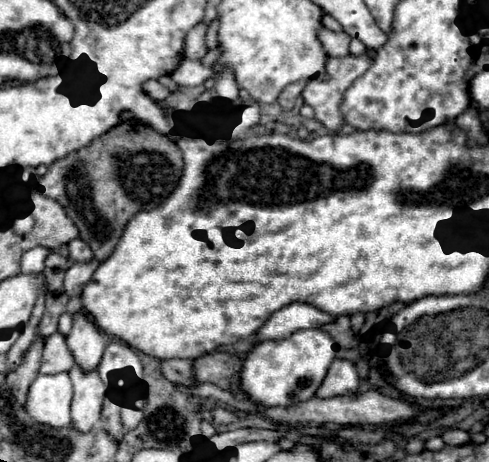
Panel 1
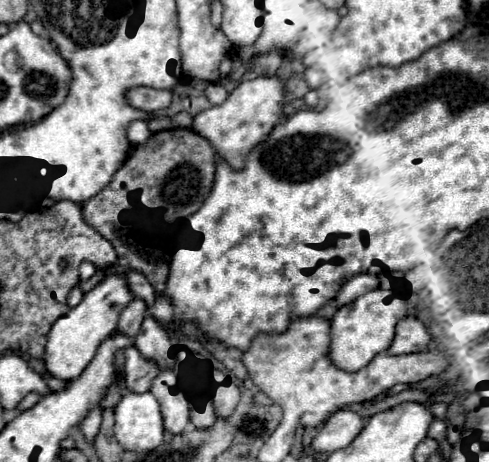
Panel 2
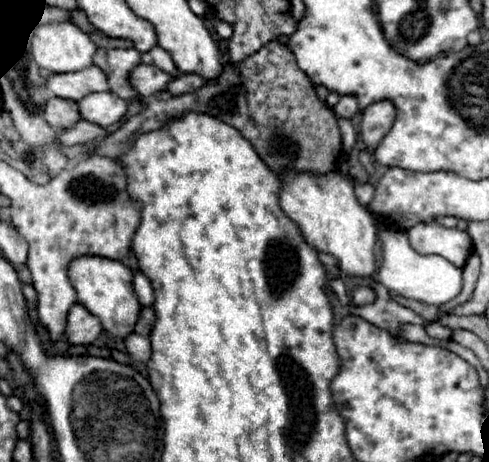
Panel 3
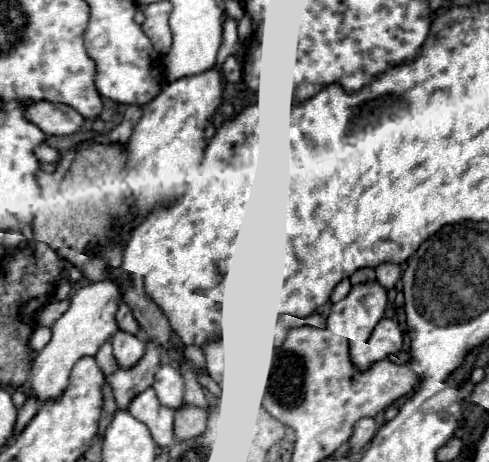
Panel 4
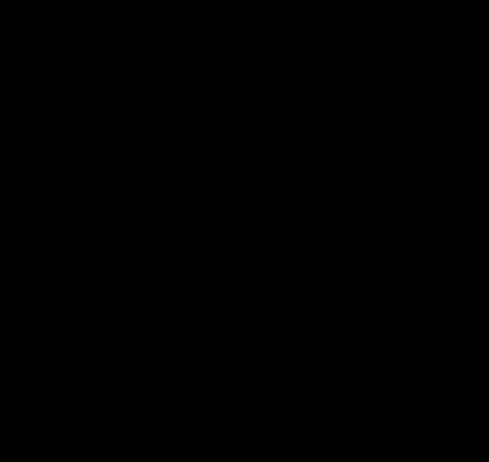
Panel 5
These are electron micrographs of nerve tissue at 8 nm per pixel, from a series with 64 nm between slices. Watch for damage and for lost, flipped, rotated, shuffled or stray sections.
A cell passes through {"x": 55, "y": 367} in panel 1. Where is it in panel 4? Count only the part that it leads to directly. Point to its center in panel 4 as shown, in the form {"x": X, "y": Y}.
{"x": 127, "y": 383}

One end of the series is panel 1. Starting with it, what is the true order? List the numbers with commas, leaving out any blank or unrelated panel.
1, 2, 3, 4

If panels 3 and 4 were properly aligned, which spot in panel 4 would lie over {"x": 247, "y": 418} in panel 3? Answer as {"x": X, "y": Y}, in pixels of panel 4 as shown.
{"x": 419, "y": 151}

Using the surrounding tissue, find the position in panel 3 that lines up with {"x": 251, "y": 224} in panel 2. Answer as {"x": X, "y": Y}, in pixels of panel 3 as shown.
{"x": 228, "y": 201}

